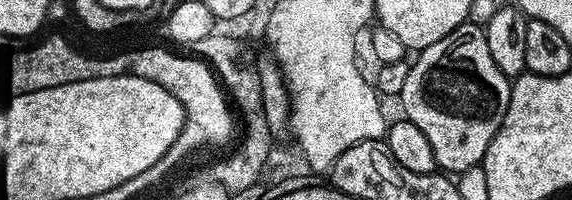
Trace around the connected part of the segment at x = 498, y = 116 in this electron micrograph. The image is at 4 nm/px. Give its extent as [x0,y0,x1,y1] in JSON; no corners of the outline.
[398,22,512,174]

